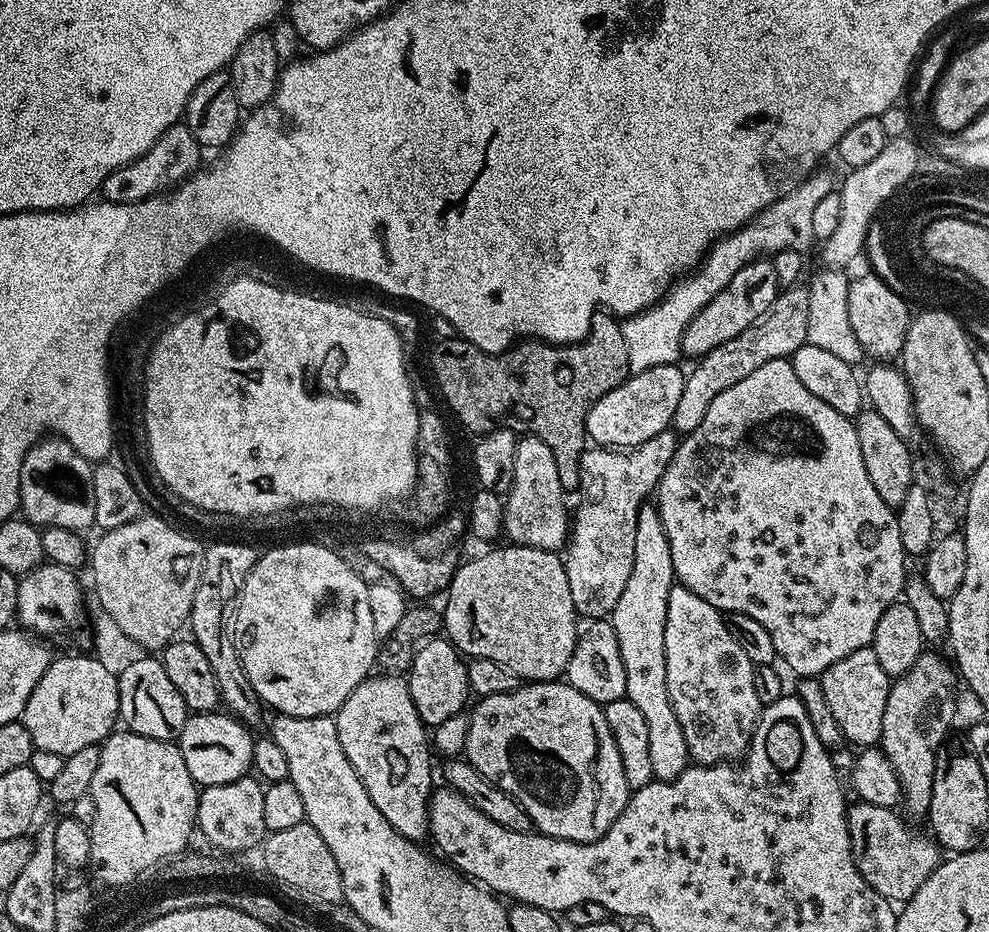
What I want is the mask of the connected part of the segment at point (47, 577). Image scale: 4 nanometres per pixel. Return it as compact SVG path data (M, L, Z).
M47 562L39 564L34 570L18 580L18 602L15 619L19 627L37 637L64 636L84 624L84 592L80 580L73 569Z

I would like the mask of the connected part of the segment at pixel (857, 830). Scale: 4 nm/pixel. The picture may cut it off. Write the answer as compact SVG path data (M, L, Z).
M852 802L848 805L848 829L852 851L858 854L860 876L874 886L882 898L907 902L914 898L918 886L922 886L922 882L926 882L926 878L930 878L932 871L939 866L942 849L931 835L923 836L915 832L910 825L903 824L896 814L890 808Z

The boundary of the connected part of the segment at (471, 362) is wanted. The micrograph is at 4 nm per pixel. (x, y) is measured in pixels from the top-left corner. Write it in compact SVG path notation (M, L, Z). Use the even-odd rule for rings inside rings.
M598 310L592 319L588 337L576 344L546 344L543 340L528 338L513 344L507 352L484 352L466 339L448 340L438 345L432 356L436 384L445 402L452 407L453 414L475 434L509 428L517 434L542 438L542 442L550 446L554 462L558 462L558 478L565 493L575 493L580 487L579 464L586 449L586 418L602 394L610 394L610 390L630 375L630 354L626 354L624 330L621 321L616 321L612 316L615 315Z

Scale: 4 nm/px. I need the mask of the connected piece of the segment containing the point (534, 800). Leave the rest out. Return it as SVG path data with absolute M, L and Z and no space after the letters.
M528 682L523 686L517 686L513 692L481 696L475 702L476 709L468 716L468 733L463 755L474 766L474 770L478 770L478 774L494 782L494 786L498 786L506 794L510 794L510 798L518 801L522 810L530 814L535 831L541 836L553 836L559 840L579 844L589 844L608 833L610 826L614 826L618 814L622 814L622 810L627 806L630 789L626 782L626 773L622 770L622 758L618 755L618 746L614 743L614 734L610 734L610 726L606 722L606 714L601 705L586 698L586 694L574 690L567 682Z

